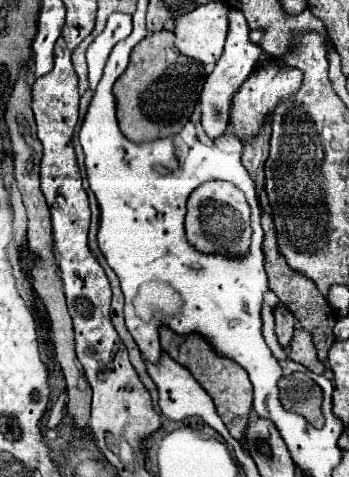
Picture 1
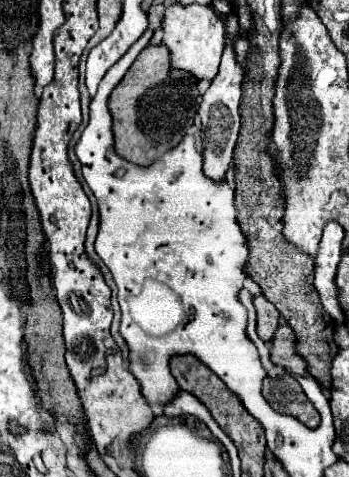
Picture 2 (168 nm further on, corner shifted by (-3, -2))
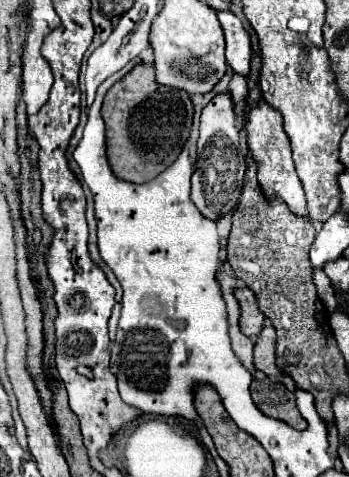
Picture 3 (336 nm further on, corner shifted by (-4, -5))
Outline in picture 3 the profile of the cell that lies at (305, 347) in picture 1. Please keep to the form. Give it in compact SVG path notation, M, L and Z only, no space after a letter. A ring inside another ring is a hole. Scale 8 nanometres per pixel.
M270 320L264 324L264 330L256 340L254 364L268 376L282 376L282 370L276 366L276 330Z

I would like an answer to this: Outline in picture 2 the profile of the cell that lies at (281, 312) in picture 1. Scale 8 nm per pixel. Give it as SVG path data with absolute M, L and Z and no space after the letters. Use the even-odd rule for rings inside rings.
M255 295L253 303L255 303L255 311L257 311L257 333L263 341L269 341L275 333L275 327L279 325L281 315L263 295Z

